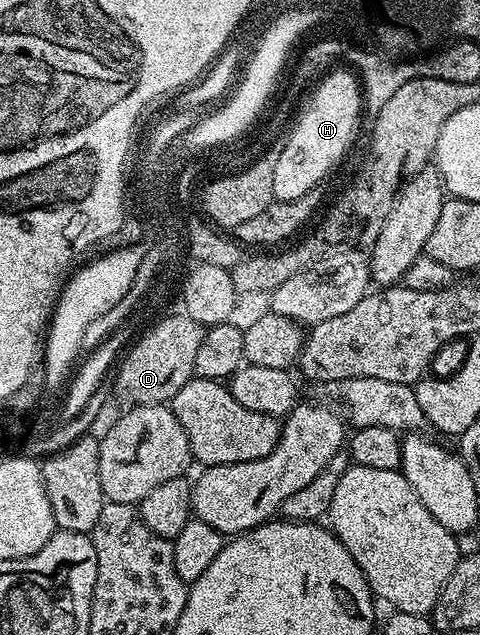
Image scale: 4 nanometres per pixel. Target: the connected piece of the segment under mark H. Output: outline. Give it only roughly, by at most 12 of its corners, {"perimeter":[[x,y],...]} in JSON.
{"perimeter":[[328,72],[278,159],[276,200],[297,200],[352,147],[363,90]]}

